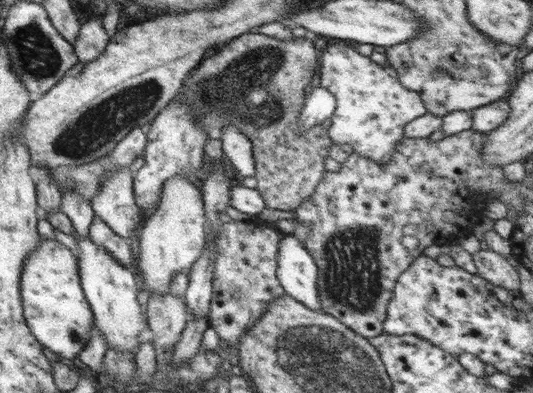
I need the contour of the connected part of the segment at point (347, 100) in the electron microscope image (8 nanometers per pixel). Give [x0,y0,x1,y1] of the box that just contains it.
[320,42,427,164]

